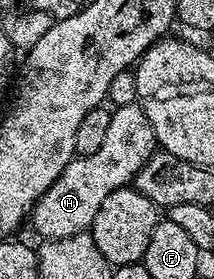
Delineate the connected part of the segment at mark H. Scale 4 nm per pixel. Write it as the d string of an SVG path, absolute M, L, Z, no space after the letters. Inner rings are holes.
M138 103L115 108L109 118L109 130L105 143L94 154L76 156L61 170L57 182L41 194L41 198L31 210L29 224L44 241L60 240L76 236L79 232L88 231L97 214L101 210L101 202L113 190L128 187L136 174L149 162L149 158L157 150L153 126L149 126L149 118L145 118Z

